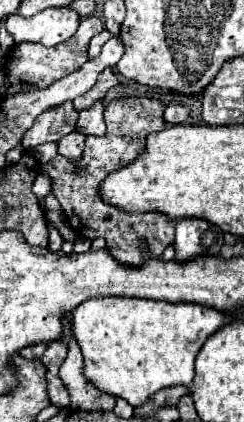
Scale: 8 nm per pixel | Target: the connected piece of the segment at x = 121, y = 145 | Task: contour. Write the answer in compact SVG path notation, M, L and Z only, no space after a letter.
M148 97L116 99L104 111L106 135L86 139L84 155L76 167L72 167L72 163L68 163L68 159L64 159L62 155L56 155L52 161L44 165L46 175L52 179L52 193L60 201L70 227L80 237L86 239L104 237L106 249L110 251L110 255L114 255L114 259L120 259L122 265L138 267L144 261L140 243L146 243L148 253L154 259L160 257L162 251L174 243L174 223L168 223L168 219L164 219L162 215L156 213L128 215L126 211L108 207L98 195L98 185L104 181L104 177L132 163L132 159L144 149L146 135L152 131L162 131L166 127L162 115L164 115L164 105L156 99Z

